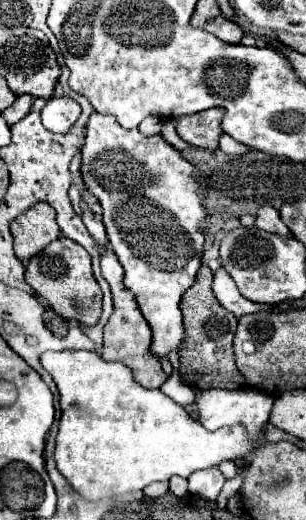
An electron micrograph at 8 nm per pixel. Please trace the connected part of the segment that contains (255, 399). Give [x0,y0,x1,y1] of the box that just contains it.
[192,388,274,438]

